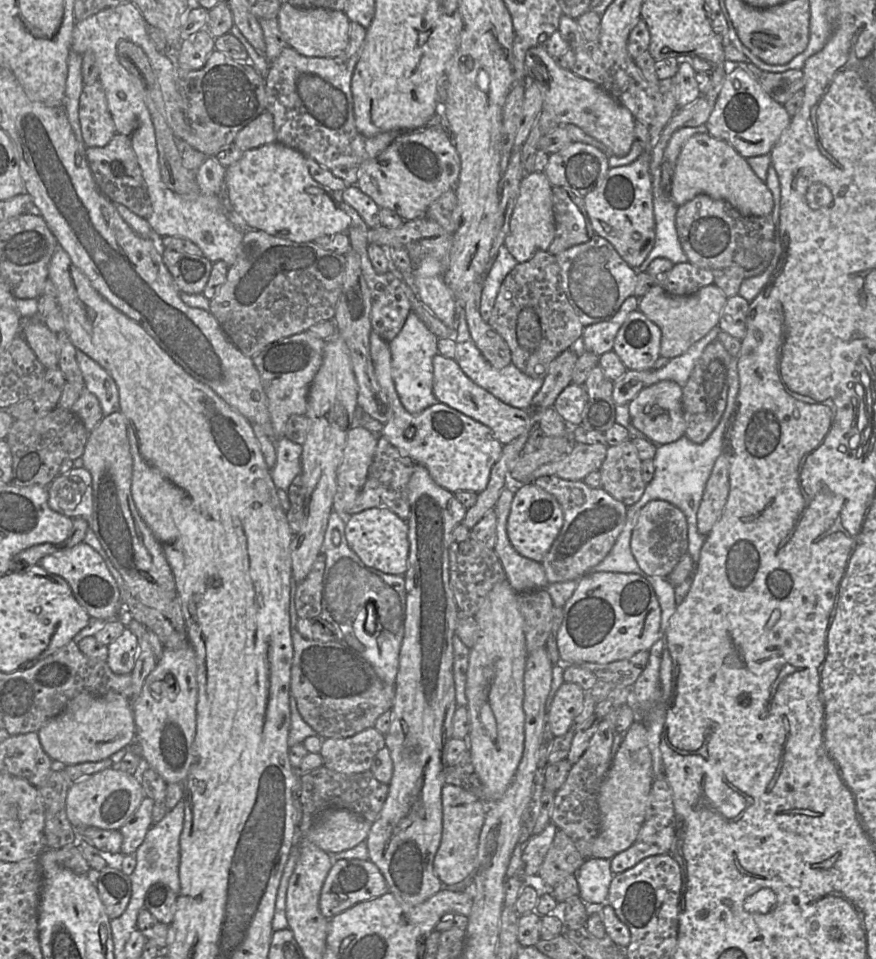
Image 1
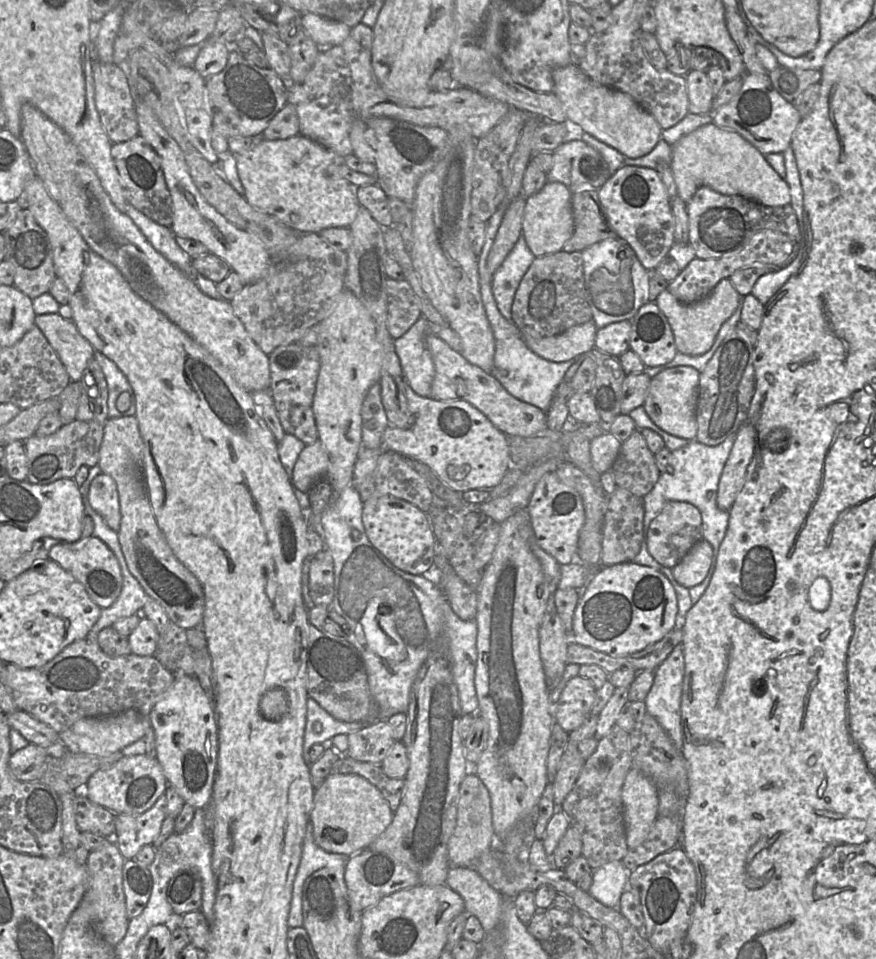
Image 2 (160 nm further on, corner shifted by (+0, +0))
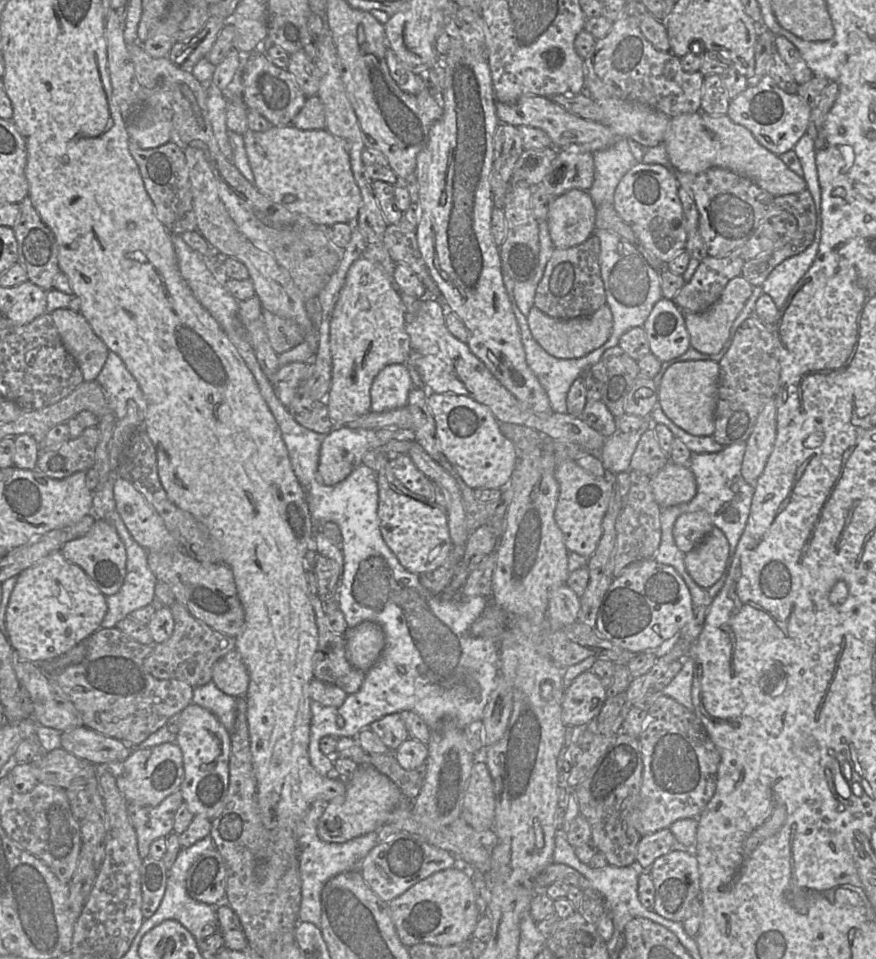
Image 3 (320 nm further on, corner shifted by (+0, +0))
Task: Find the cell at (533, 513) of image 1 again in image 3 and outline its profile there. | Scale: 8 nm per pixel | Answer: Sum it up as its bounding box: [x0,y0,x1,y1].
[554,460,613,558]

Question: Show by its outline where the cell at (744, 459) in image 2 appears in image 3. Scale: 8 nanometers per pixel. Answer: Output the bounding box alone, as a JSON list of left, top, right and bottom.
[741,398,776,485]

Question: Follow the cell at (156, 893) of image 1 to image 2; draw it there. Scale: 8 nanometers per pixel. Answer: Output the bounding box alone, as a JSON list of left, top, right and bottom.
[166,868,203,915]

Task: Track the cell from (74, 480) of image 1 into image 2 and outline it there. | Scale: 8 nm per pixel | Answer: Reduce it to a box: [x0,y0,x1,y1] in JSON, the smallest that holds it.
[88,473,121,532]

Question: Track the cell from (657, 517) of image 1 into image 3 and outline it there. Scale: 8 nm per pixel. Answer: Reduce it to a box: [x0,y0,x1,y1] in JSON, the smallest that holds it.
[673,510,713,554]

